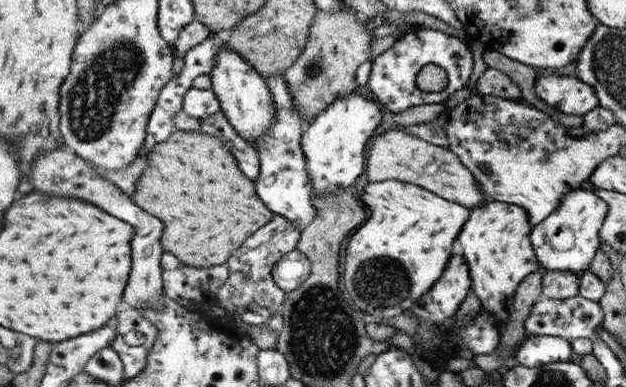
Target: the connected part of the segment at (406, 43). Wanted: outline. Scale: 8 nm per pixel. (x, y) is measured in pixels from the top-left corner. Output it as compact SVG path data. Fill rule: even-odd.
M411 27L399 36L398 41L391 48L381 55L377 55L372 62L366 90L373 92L373 96L379 98L379 102L392 113L405 111L415 105L445 103L451 94L467 86L474 68L472 54L472 48L467 46L461 37L457 38L439 30ZM427 63L435 63L435 65L443 67L449 75L451 83L441 93L425 93L413 83L417 73Z

